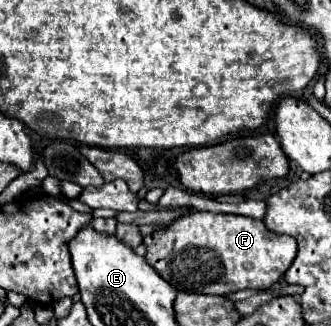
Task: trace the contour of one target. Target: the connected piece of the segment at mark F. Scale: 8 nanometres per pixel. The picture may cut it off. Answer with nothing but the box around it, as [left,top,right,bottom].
[143,211,297,295]

